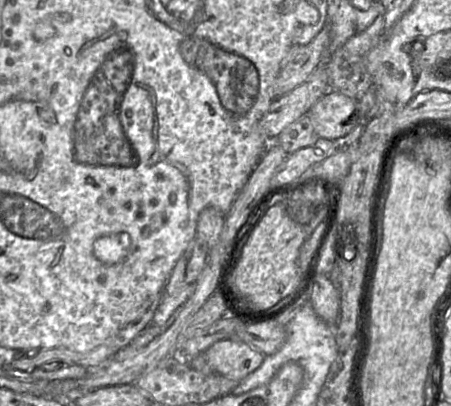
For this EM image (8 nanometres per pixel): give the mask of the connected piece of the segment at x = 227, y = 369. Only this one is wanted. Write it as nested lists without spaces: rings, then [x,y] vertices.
[[[231,339],[215,342],[204,353],[214,373],[238,382],[259,368],[265,358],[248,344]]]

